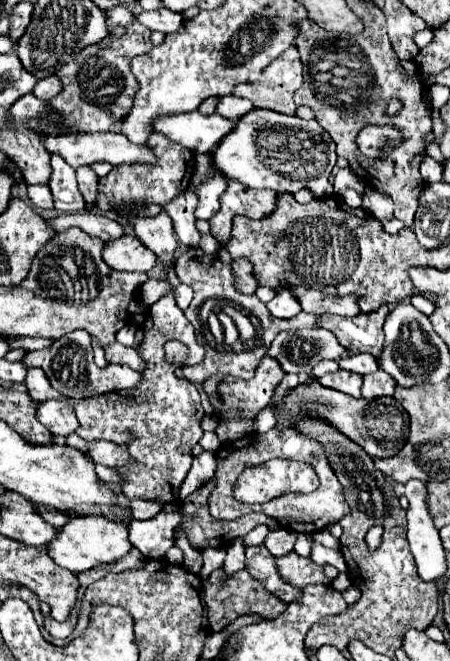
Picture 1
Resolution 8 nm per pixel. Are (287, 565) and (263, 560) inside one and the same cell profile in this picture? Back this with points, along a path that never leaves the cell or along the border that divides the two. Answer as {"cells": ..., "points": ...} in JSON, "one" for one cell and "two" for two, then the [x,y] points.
{"cells":"two","points":[[275,558],[276,568],[278,569],[280,578],[283,581],[287,581],[288,584],[295,585],[296,588],[303,589]]}

